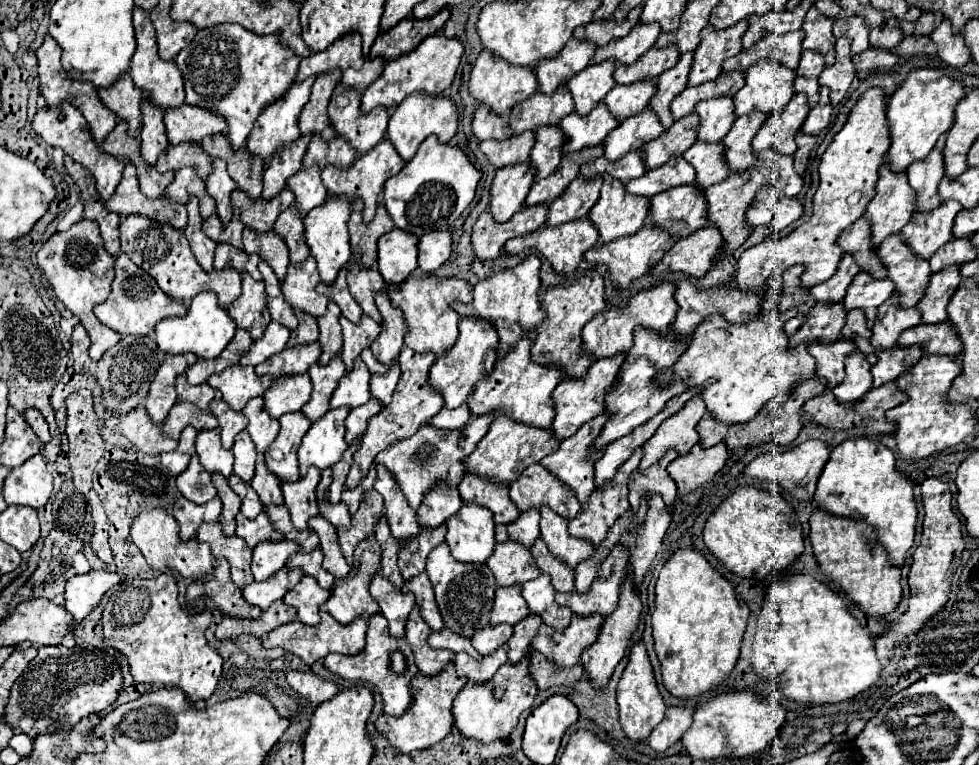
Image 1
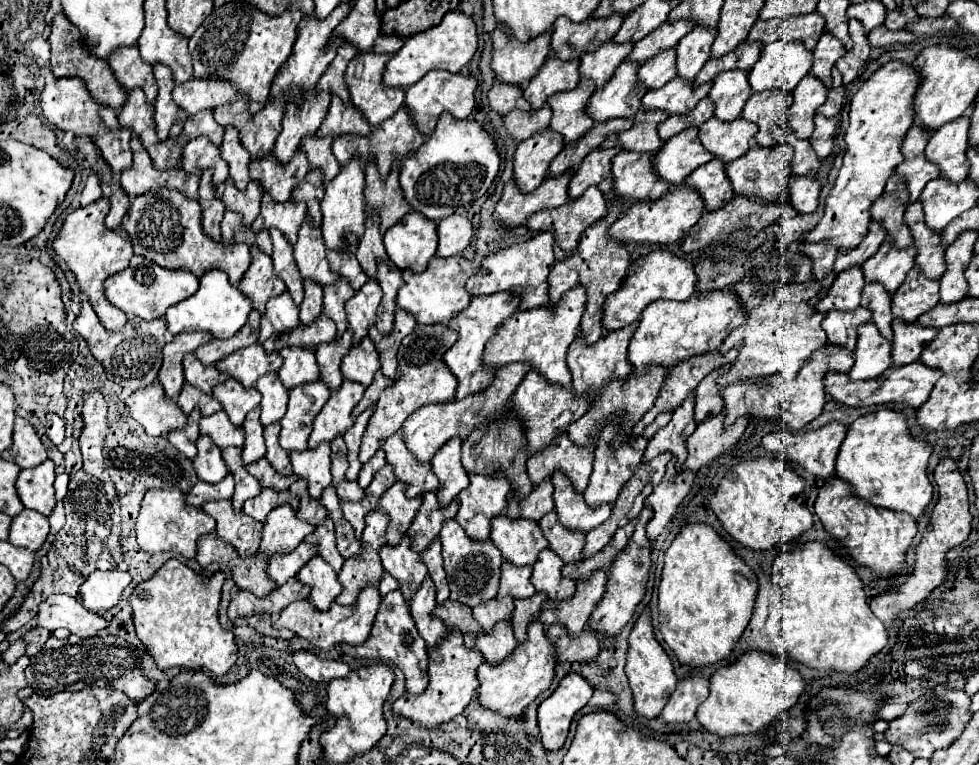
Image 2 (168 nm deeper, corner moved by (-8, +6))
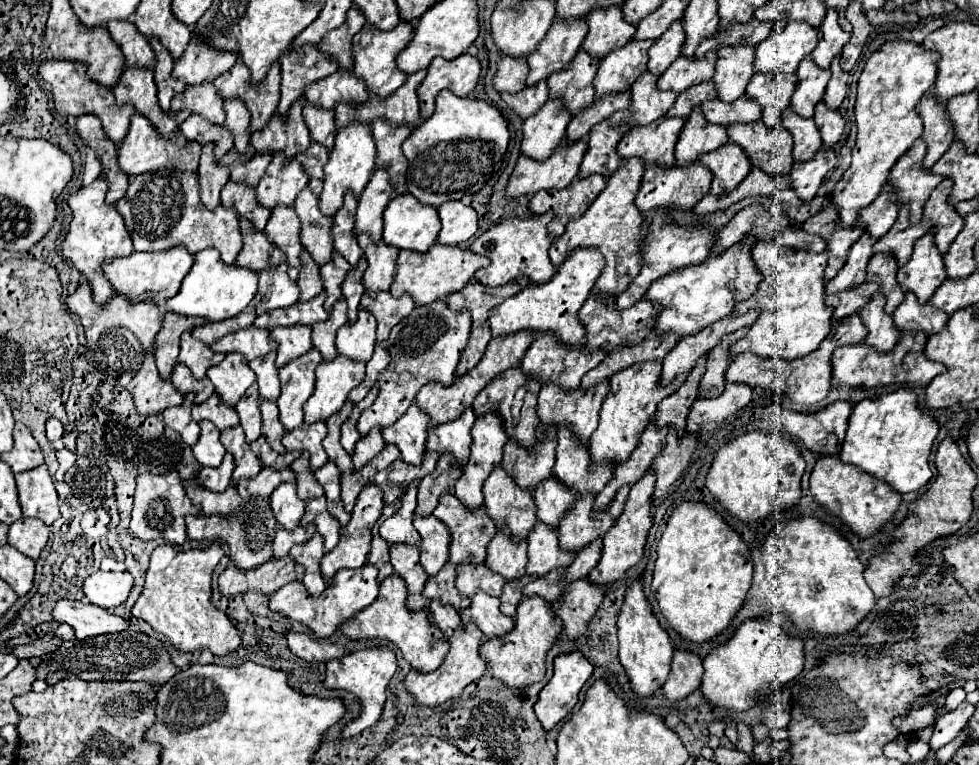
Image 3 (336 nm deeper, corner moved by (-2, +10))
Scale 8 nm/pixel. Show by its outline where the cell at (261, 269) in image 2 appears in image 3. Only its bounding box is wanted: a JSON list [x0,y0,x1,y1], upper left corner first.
[236,217,284,273]

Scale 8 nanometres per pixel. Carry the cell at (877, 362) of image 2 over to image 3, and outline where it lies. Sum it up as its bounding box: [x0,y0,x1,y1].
[858,291,902,351]

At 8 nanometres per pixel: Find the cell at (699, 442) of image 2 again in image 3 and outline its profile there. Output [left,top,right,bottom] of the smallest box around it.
[688,383,752,433]

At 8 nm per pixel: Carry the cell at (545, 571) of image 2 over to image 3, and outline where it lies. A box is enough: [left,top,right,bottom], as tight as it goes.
[526,521,576,575]

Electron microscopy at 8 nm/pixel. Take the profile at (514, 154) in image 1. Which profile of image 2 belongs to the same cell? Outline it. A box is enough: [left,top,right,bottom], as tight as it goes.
[504,105,552,143]

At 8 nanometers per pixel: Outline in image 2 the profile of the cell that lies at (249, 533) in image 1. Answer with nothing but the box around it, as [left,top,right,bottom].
[242,489,298,523]

